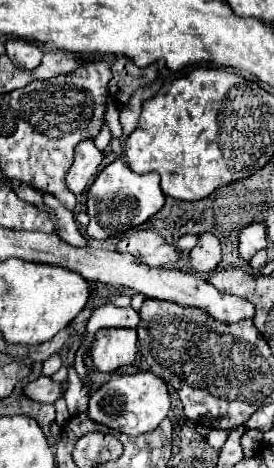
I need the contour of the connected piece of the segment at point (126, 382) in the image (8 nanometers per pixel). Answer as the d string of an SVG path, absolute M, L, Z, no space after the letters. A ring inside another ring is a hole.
M150 371L120 373L110 377L110 381L102 385L102 389L98 389L88 403L90 419L120 433L126 433L130 437L154 431L160 425L160 421L168 415L168 411L170 411L168 387L160 377L156 377Z

